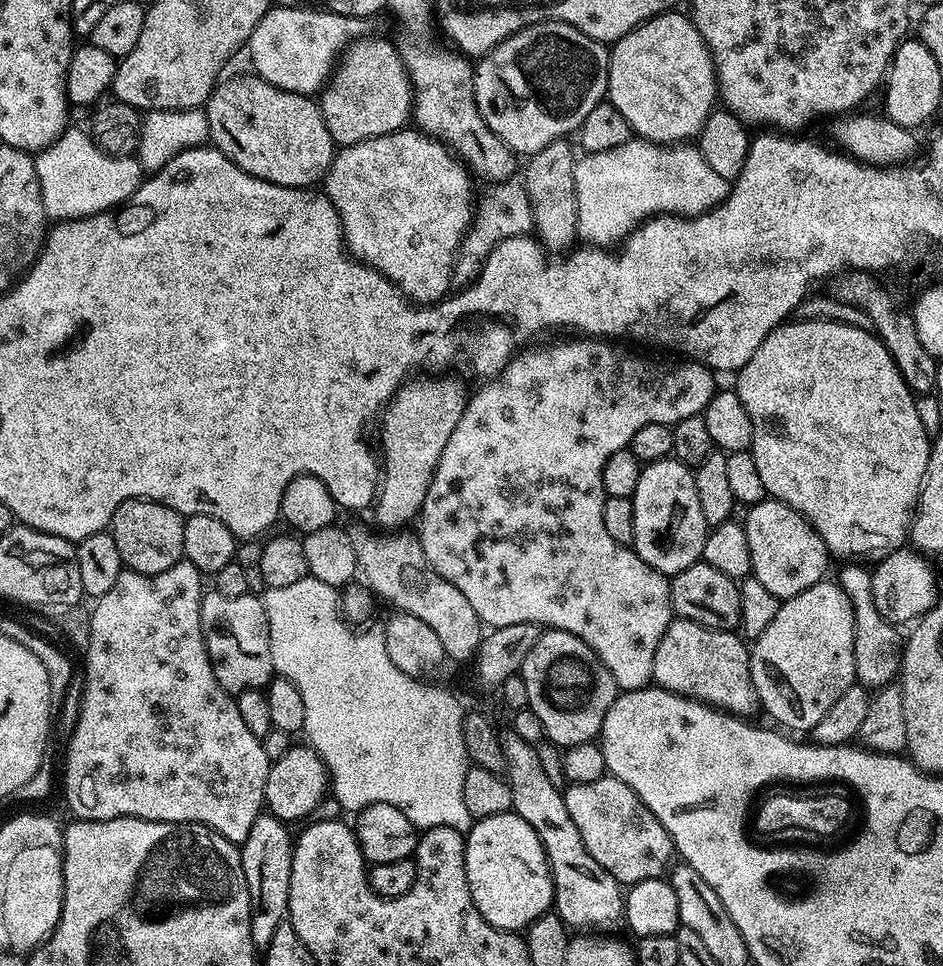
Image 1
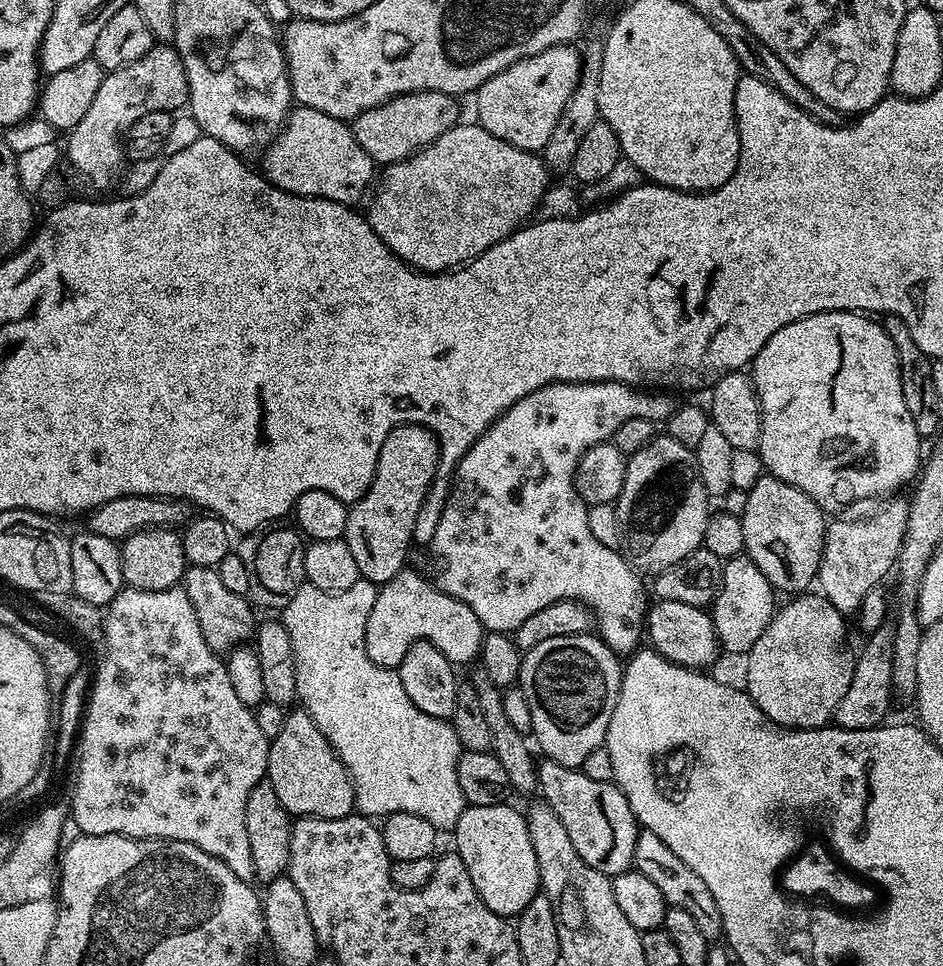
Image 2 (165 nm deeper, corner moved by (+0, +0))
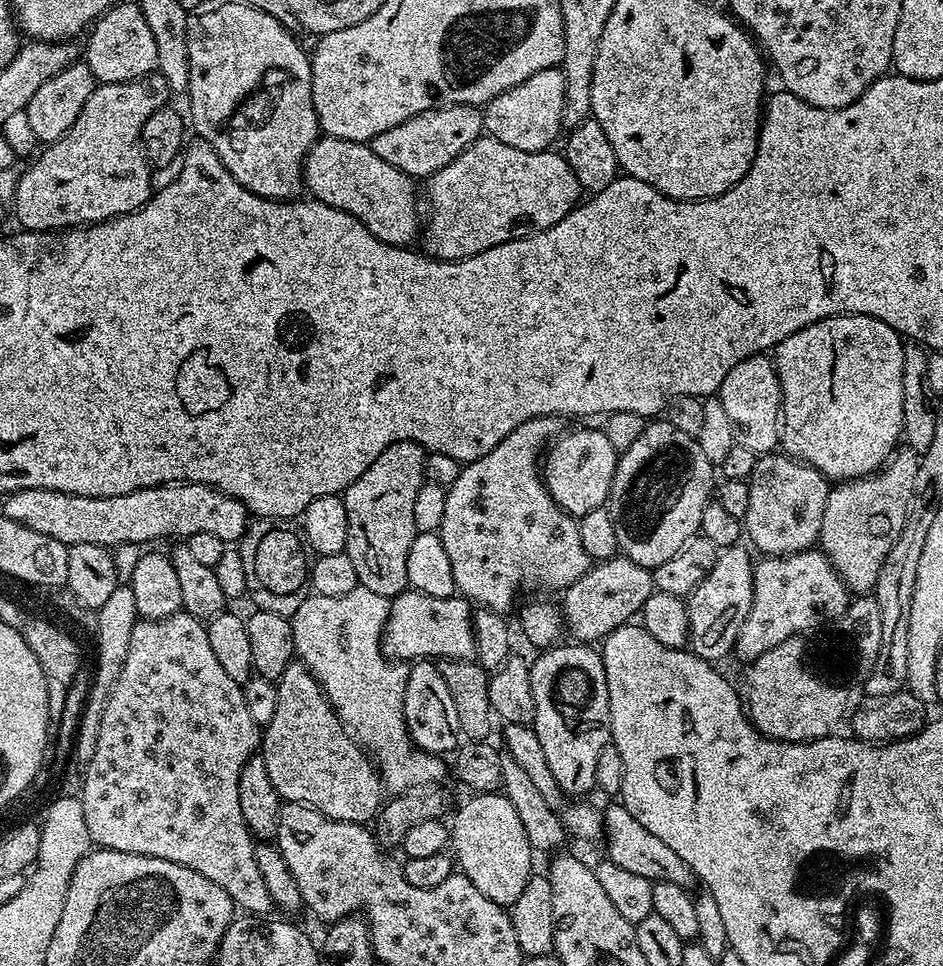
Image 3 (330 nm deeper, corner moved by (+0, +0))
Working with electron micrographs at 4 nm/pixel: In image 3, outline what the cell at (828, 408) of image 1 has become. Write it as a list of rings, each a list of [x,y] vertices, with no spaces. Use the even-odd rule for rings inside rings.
[[[831,316],[825,320],[814,322],[777,344],[774,349],[776,373],[780,379],[780,411],[782,413],[782,431],[779,443],[784,444],[783,451],[787,455],[816,468],[829,481],[843,482],[859,480],[862,476],[870,476],[877,471],[897,451],[904,434],[904,415],[902,414],[902,358],[905,341],[899,332],[895,332],[886,322],[873,316]]]

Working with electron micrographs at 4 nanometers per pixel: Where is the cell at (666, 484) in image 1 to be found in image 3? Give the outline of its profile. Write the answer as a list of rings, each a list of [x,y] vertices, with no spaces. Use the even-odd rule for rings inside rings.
[[[664,418],[645,423],[638,442],[634,442],[630,450],[619,453],[616,461],[610,500],[613,505],[616,503],[620,507],[616,529],[620,552],[638,566],[649,570],[666,562],[666,558],[678,554],[678,550],[682,550],[682,542],[700,531],[702,510],[706,510],[709,500],[714,496],[712,472],[714,476],[714,466],[706,454],[702,454],[702,446],[698,446],[695,436],[682,434],[682,430],[670,426]]]

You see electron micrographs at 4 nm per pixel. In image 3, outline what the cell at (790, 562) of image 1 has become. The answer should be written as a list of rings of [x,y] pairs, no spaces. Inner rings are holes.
[[[764,454],[757,459],[752,475],[748,477],[750,506],[742,521],[743,531],[752,539],[751,547],[764,552],[765,557],[792,556],[796,552],[809,551],[819,541],[822,530],[822,514],[826,510],[830,484],[816,468],[810,467],[787,454]]]

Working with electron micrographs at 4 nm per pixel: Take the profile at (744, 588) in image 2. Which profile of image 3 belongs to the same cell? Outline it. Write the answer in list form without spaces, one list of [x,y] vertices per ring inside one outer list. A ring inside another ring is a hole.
[[[738,543],[733,548],[723,549],[716,557],[714,570],[710,570],[710,574],[706,574],[706,582],[702,582],[702,586],[698,586],[698,590],[694,590],[691,596],[687,597],[688,621],[690,622],[688,644],[691,652],[695,656],[701,656],[703,660],[717,662],[716,660],[722,659],[728,651],[731,653],[735,649],[736,639],[740,637],[742,626],[752,610],[752,603],[754,602],[754,578],[752,577],[754,560],[748,557],[749,549],[747,547],[744,549],[744,547],[743,543]]]

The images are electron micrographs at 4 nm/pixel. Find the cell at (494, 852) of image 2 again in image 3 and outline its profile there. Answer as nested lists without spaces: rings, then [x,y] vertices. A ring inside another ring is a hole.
[[[476,794],[468,799],[472,800],[466,801],[450,820],[450,848],[455,863],[459,871],[490,898],[490,902],[514,905],[534,875],[534,853],[526,838],[522,818],[518,818],[518,810],[514,810],[502,794]]]

